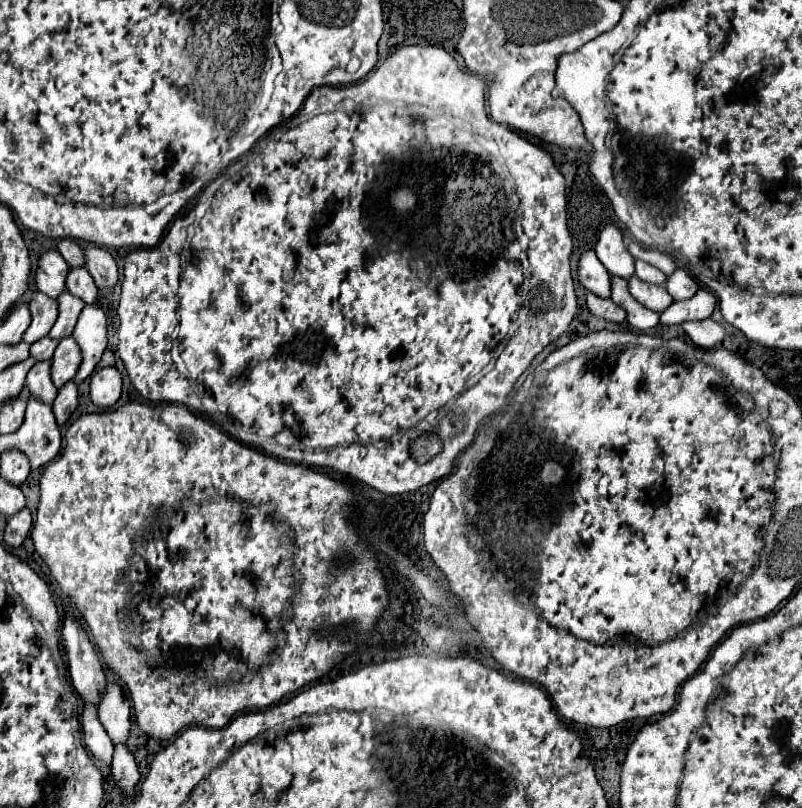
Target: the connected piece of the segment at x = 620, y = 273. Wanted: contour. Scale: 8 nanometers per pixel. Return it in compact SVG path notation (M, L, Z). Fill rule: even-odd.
M606 225L596 243L596 255L610 275L628 279L634 273L634 257L622 243L622 231L616 225Z

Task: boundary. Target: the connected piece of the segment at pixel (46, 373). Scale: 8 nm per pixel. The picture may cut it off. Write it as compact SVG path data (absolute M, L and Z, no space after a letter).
M40 361L28 371L28 377L26 377L26 387L30 389L30 393L44 403L52 403L58 393L58 389L50 379L50 365L52 365L50 361Z

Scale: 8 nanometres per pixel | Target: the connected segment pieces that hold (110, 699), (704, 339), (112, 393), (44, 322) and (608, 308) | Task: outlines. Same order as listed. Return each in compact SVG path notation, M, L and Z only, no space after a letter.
M106 681L104 695L100 695L98 703L98 717L112 743L126 743L130 731L130 703L116 681Z
M712 319L704 321L686 321L682 323L682 329L690 335L690 339L702 347L702 349L714 349L722 343L724 339L724 327Z
M104 367L90 377L90 399L100 409L110 409L122 391L122 377L116 367Z
M34 291L28 307L30 307L30 313L32 313L32 323L24 333L24 341L34 343L34 341L46 337L48 331L52 329L52 325L56 323L58 301L40 293L40 291Z
M586 293L586 307L594 317L602 317L606 321L622 323L626 319L626 311L612 303L612 299L600 299L594 293Z

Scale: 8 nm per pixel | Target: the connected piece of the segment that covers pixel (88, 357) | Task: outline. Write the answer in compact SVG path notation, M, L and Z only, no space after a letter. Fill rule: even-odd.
M98 303L86 305L78 317L74 339L82 349L82 365L74 377L76 383L84 381L100 361L106 349L106 333L108 333L108 317Z

